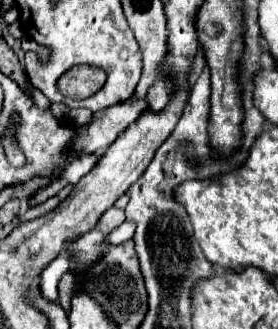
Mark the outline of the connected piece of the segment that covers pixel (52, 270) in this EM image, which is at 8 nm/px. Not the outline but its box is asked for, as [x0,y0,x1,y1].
[39,252,71,300]

